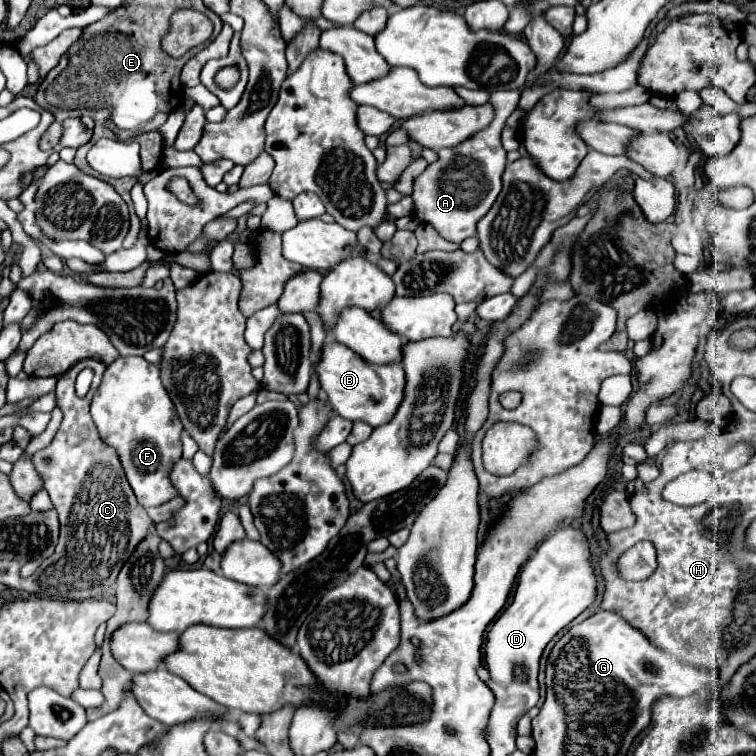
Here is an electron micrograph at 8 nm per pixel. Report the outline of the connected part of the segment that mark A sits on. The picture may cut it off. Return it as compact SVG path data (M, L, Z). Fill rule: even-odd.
M494 91L490 95L490 103L496 111L492 125L466 139L458 147L440 149L440 159L434 165L428 165L426 171L414 179L414 217L436 227L444 239L462 243L464 239L476 235L478 221L490 211L500 195L502 173L506 167L506 151L500 143L500 131L510 113L516 109L518 99L518 91Z

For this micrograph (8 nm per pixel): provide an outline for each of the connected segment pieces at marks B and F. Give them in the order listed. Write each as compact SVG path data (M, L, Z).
M338 341L324 343L318 359L314 361L314 373L322 391L328 395L332 409L350 421L366 421L372 427L388 423L396 413L404 391L404 369L400 363L374 365L356 355L352 349Z
M118 357L106 367L102 385L92 399L90 413L104 443L116 447L140 505L160 507L178 497L170 473L182 457L182 423L162 385L156 365L148 363L144 357Z

